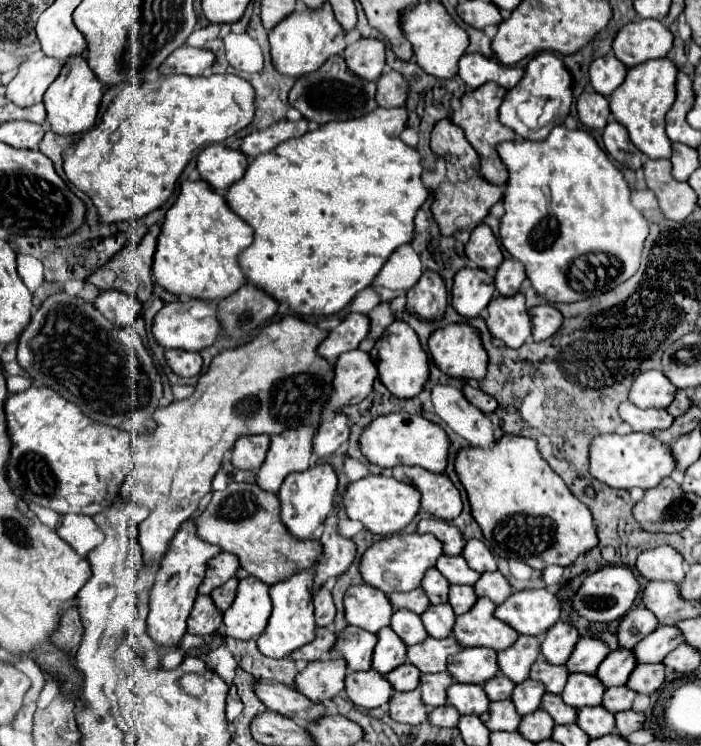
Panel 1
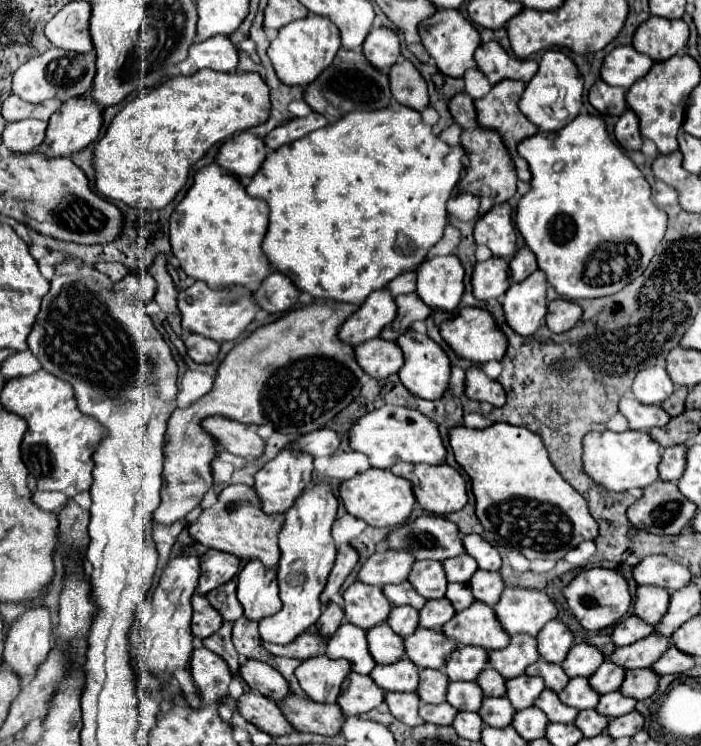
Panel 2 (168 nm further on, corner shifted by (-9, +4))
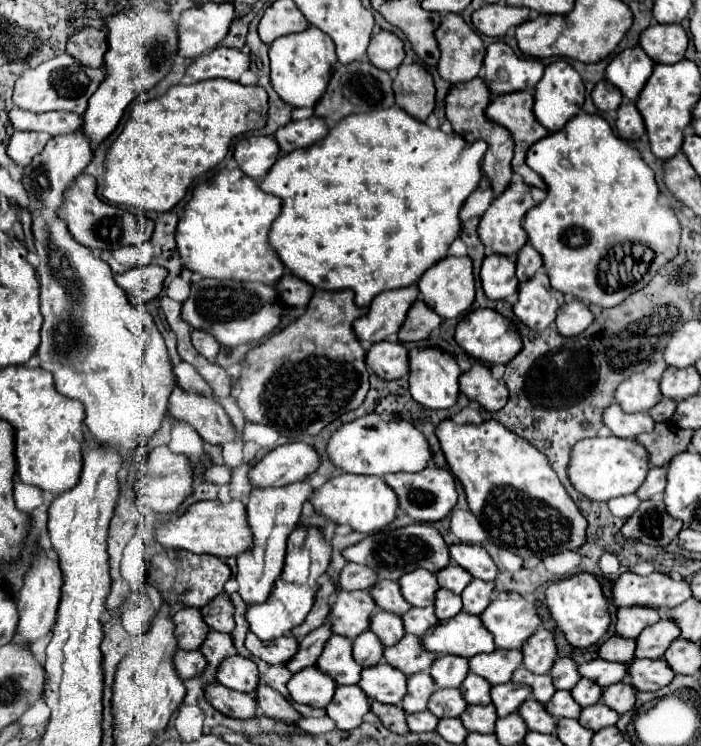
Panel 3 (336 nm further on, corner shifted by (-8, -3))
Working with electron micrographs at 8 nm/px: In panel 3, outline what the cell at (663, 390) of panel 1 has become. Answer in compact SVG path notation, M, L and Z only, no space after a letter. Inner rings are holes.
M632 374L616 388L616 402L624 412L648 412L662 400L658 380L652 380L644 374Z

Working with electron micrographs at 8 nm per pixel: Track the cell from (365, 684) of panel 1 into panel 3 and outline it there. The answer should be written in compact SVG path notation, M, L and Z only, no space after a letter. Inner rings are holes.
M338 686L326 714L340 730L354 730L362 724L364 714L370 712L370 698L358 686Z

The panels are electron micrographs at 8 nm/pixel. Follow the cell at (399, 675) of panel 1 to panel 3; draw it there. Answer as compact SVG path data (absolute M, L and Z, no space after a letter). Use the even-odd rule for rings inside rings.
M378 664L362 670L358 686L372 700L384 704L400 704L402 698L406 696L406 682L408 676L404 676L400 670L392 668L390 664Z

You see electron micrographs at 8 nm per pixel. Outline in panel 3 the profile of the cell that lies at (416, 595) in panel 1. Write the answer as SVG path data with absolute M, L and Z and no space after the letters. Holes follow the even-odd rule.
M380 580L380 584L376 584L376 588L370 588L368 592L376 600L378 608L382 608L386 612L394 612L394 614L402 616L412 608L412 604L408 604L408 600L402 596L398 582Z

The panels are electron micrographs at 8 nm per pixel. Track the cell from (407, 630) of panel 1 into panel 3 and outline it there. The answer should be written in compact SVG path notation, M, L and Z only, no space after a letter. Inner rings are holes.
M376 610L372 616L372 624L370 630L382 640L384 646L392 646L398 644L402 640L402 636L406 634L404 630L404 622L398 614L392 612L384 612L384 610Z

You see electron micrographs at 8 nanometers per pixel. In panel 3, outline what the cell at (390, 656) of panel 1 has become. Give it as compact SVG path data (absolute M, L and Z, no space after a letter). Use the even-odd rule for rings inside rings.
M372 630L360 634L360 636L352 642L352 646L354 646L354 658L356 658L364 668L376 666L376 664L382 660L382 656L384 656L384 644L380 642L380 638L378 638Z

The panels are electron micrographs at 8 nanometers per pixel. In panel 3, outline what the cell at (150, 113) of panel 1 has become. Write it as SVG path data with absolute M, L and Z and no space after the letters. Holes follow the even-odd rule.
M206 80L176 84L164 96L134 104L122 132L106 150L106 184L102 196L116 206L134 206L154 212L168 212L204 172L224 160L234 136L260 130L268 120L268 94L262 86L244 86L232 80Z

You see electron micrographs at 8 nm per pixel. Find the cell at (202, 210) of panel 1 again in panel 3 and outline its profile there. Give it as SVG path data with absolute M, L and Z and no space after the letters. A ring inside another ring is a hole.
M222 168L218 174L214 174L210 180L200 182L190 202L184 208L184 214L178 220L176 226L176 244L180 258L184 262L184 268L198 272L202 278L216 278L216 280L238 280L238 282L264 282L268 286L274 286L280 276L284 274L284 264L274 254L274 250L268 246L268 230L272 226L272 220L280 214L280 200L272 194L266 194L258 188L258 184L244 176L238 168L228 170Z

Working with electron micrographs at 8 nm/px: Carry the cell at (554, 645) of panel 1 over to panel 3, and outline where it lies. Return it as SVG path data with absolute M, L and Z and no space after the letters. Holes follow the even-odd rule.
M538 628L530 636L530 640L526 640L526 644L522 646L522 654L524 654L524 666L530 672L536 672L536 674L550 672L558 656L554 634L544 628Z

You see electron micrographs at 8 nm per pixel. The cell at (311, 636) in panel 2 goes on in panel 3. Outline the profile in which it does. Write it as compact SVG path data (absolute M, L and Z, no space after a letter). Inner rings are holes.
M248 632L246 636L246 648L268 664L288 664L292 656L298 652L298 644L300 640L292 634L282 636L280 640L272 640L272 642L262 642L252 632Z

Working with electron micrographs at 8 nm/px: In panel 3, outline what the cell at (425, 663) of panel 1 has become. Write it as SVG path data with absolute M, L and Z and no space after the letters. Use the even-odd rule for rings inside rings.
M406 634L398 644L384 650L384 660L390 666L400 668L406 676L430 670L436 658L438 654L426 650L422 646L422 640L412 634Z

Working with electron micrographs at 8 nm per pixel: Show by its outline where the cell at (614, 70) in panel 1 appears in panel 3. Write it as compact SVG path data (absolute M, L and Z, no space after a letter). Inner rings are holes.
M634 46L626 48L610 60L606 68L606 80L614 84L626 98L636 100L652 70L654 62L642 52L640 46Z

